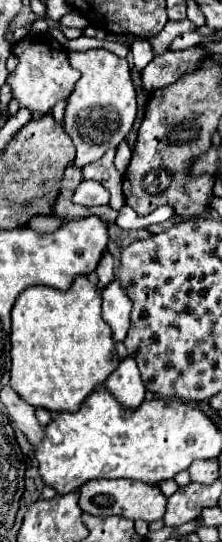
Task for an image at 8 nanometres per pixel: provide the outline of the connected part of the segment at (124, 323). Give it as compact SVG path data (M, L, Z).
M115 277L105 289L103 289L103 319L113 329L113 339L123 341L129 331L129 315L131 315L131 299L121 287L119 279Z

